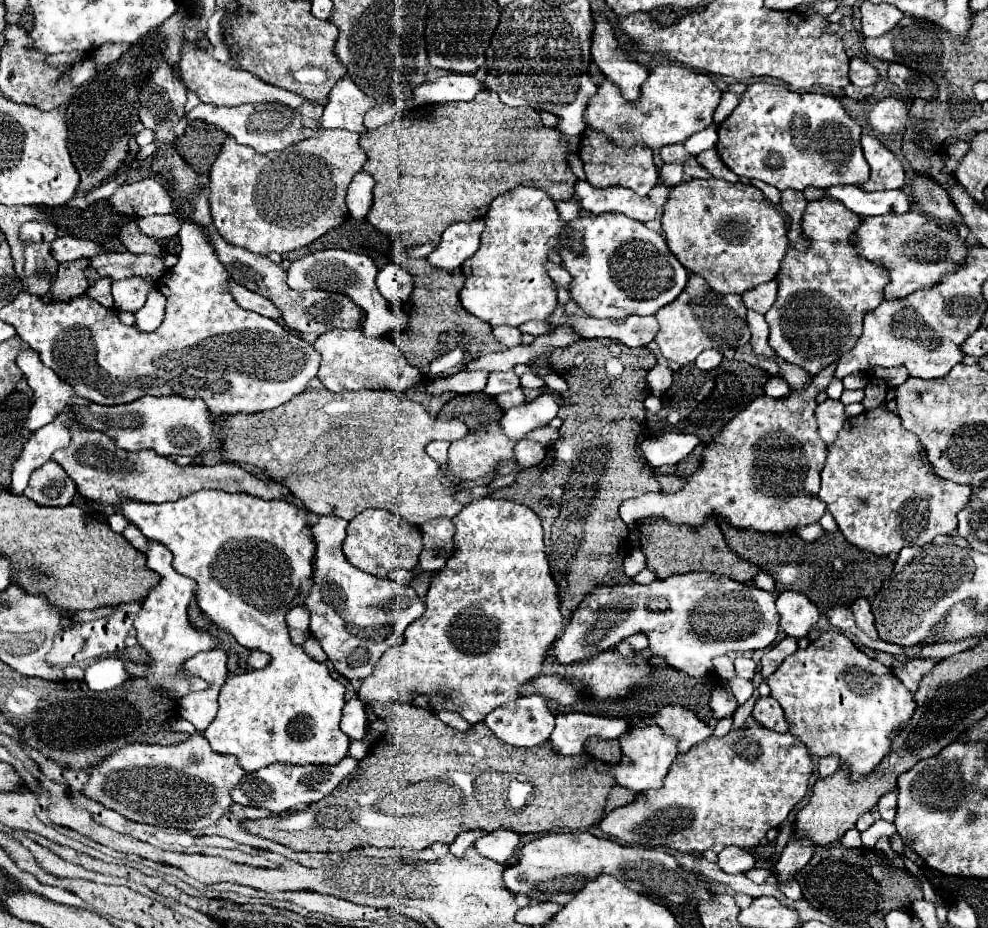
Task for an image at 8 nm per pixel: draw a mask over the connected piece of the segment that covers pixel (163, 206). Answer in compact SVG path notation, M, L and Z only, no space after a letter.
M142 179L132 185L122 185L108 199L108 203L116 213L128 217L144 217L172 211L172 199L156 179Z

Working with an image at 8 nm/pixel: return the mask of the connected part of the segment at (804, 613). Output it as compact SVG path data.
M784 591L780 593L776 607L782 615L780 627L788 637L802 639L808 635L808 631L818 623L820 611L806 599L806 595L798 595L794 591Z

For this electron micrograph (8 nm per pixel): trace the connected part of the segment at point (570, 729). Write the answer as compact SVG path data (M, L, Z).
M588 713L568 715L568 719L556 719L556 729L550 735L554 751L562 755L582 755L584 741L592 735L602 739L618 739L628 729L624 719L602 719Z

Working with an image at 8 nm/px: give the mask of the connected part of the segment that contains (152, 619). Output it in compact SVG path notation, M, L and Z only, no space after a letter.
M148 539L148 553L146 554L147 567L152 571L156 571L160 577L160 583L148 593L142 611L138 613L138 617L134 619L134 627L138 631L138 643L146 649L146 653L152 657L152 661L148 663L150 675L146 677L152 685L162 687L162 691L166 691L166 695L172 695L174 699L180 699L182 695L188 695L192 691L202 691L206 689L206 681L202 679L182 679L178 675L178 667L194 657L200 651L208 651L214 649L218 645L218 639L212 637L206 631L198 631L190 625L188 621L188 603L194 597L194 581L186 579L182 575L178 575L172 567L172 553L168 553L168 549L164 549L162 545L156 545L154 541Z

